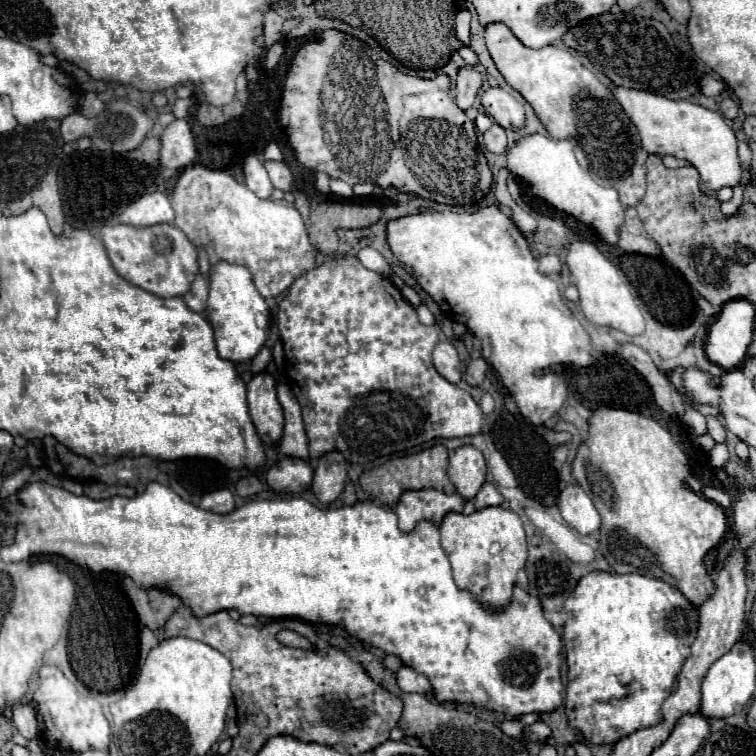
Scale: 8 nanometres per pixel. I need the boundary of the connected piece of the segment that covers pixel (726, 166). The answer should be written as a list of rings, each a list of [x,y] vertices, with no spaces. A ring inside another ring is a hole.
[[[620,85],[608,87],[608,91],[616,95],[620,105],[624,107],[624,113],[636,125],[642,147],[648,153],[686,159],[700,171],[702,185],[710,191],[718,191],[726,185],[736,185],[740,181],[740,163],[736,157],[738,139],[718,111],[710,111],[690,101],[672,101],[656,93],[626,89]]]

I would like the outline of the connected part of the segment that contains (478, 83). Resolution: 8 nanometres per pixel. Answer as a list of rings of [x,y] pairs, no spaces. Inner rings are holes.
[[[462,67],[456,83],[456,103],[462,111],[474,105],[480,87],[482,87],[482,73],[476,67]]]

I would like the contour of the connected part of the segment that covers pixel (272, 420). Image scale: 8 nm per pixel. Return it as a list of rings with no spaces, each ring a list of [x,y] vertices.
[[[256,373],[248,383],[248,411],[264,443],[278,445],[284,431],[284,413],[276,397],[276,381],[270,373]]]

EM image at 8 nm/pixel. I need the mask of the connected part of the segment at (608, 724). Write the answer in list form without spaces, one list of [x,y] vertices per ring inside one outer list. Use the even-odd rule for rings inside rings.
[[[592,571],[588,575],[584,575],[576,589],[572,591],[572,595],[566,599],[564,603],[564,611],[568,613],[566,625],[564,625],[564,633],[562,633],[562,641],[566,647],[566,655],[568,655],[568,685],[566,685],[566,715],[570,721],[570,727],[578,729],[582,733],[582,737],[590,743],[616,743],[628,735],[632,735],[638,729],[644,727],[652,727],[656,723],[660,723],[662,719],[662,703],[664,699],[672,693],[674,685],[676,685],[676,677],[682,671],[684,661],[690,655],[690,647],[696,639],[698,633],[698,609],[672,585],[668,585],[662,579],[652,579],[652,577],[644,577],[640,573],[604,573],[604,571]]]

